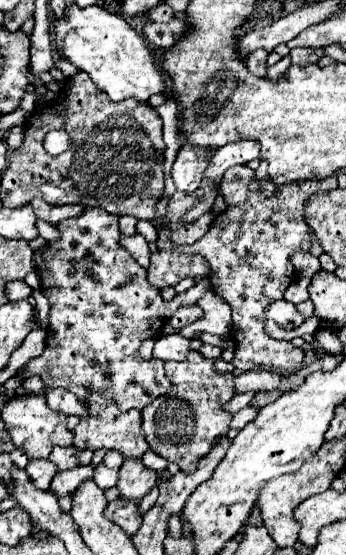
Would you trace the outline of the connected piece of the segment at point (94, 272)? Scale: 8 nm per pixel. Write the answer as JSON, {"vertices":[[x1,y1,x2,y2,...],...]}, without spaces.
{"vertices":[[84,208,82,216,78,218,72,218,72,220,64,220,58,224,58,230,60,230,60,240,58,242,48,242,44,248,36,250,34,256,36,256,36,270,40,274,40,282,42,282,42,294,50,300,50,324,48,324,48,338,46,338,46,348,44,348,44,354,30,360,26,366,22,366,18,370,18,376,20,378,32,378,32,376,40,376,42,382,50,388,68,388,70,392,74,392,76,396,80,396,80,402,86,402,86,390,92,390,92,392,100,392,108,398,114,398,118,402,118,408,120,410,130,410,130,408,136,408,136,410,142,410,146,404,150,404,156,396,164,394,170,386,170,380,164,372,164,362,158,360,158,358,152,358,152,360,142,360,140,356,140,346,144,340,152,340,152,338,158,338,162,334,162,328,164,324,172,318,172,314,180,308,180,306,192,306,192,304,198,304,198,300,204,296,204,292,210,288,210,284,206,280,202,282,196,282,196,286,192,286,190,290,182,292,182,294,176,294,170,302,164,300,160,296,160,290,152,288,152,284,148,284,146,280,146,270,136,264,136,260,132,260,132,256,128,256,128,252,124,252,124,248,120,248,120,232,118,232,118,216,112,216,110,212,104,212,104,208]]}

